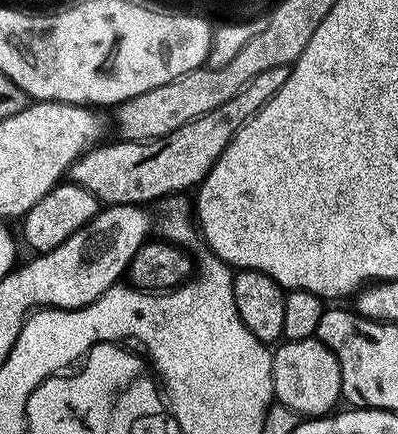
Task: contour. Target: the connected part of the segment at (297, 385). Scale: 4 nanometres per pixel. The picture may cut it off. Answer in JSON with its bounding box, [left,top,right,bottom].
[272,337,342,416]

